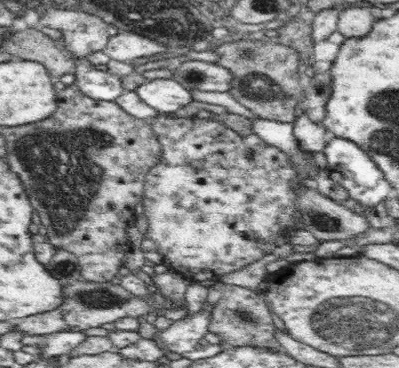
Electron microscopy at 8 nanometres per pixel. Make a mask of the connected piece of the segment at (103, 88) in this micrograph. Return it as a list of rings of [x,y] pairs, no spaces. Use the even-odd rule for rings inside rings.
[[[88,59],[77,61],[75,84],[97,102],[115,102],[125,89],[119,77],[108,71],[97,71]]]

